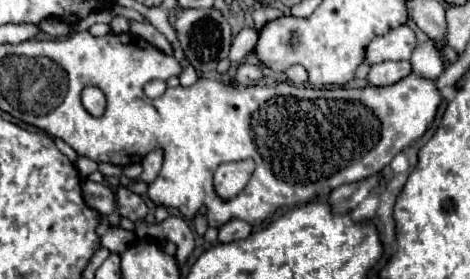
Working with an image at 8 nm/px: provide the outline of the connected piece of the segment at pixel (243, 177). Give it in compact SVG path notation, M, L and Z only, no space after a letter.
M243 160L243 162L229 162L221 164L213 176L213 186L215 192L221 200L231 200L235 198L249 182L253 174L253 160Z

